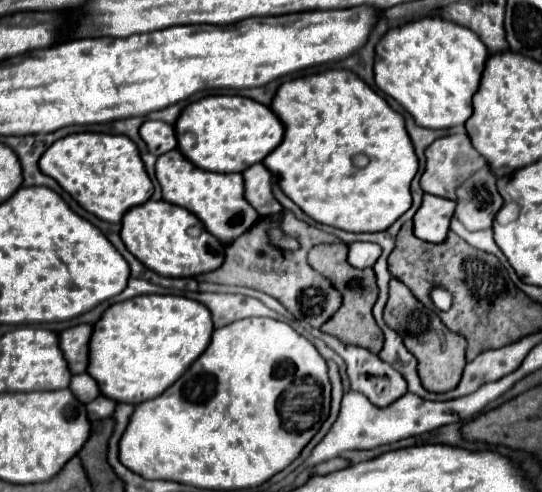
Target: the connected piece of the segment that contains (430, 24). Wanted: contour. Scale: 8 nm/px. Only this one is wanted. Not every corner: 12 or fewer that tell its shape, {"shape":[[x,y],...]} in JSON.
{"shape":[[424,18],[376,44],[376,86],[422,128],[464,124],[488,50]]}

